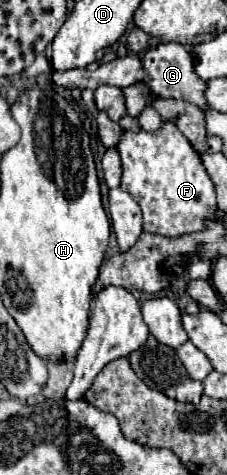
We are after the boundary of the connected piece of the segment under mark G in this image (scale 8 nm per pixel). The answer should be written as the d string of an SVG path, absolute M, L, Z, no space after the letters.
M159 42L157 46L151 46L141 54L141 64L147 72L147 86L151 88L151 92L155 96L177 98L177 100L181 98L181 100L197 104L199 108L211 110L211 106L205 100L207 82L195 74L193 58L183 44L179 44L179 42Z

